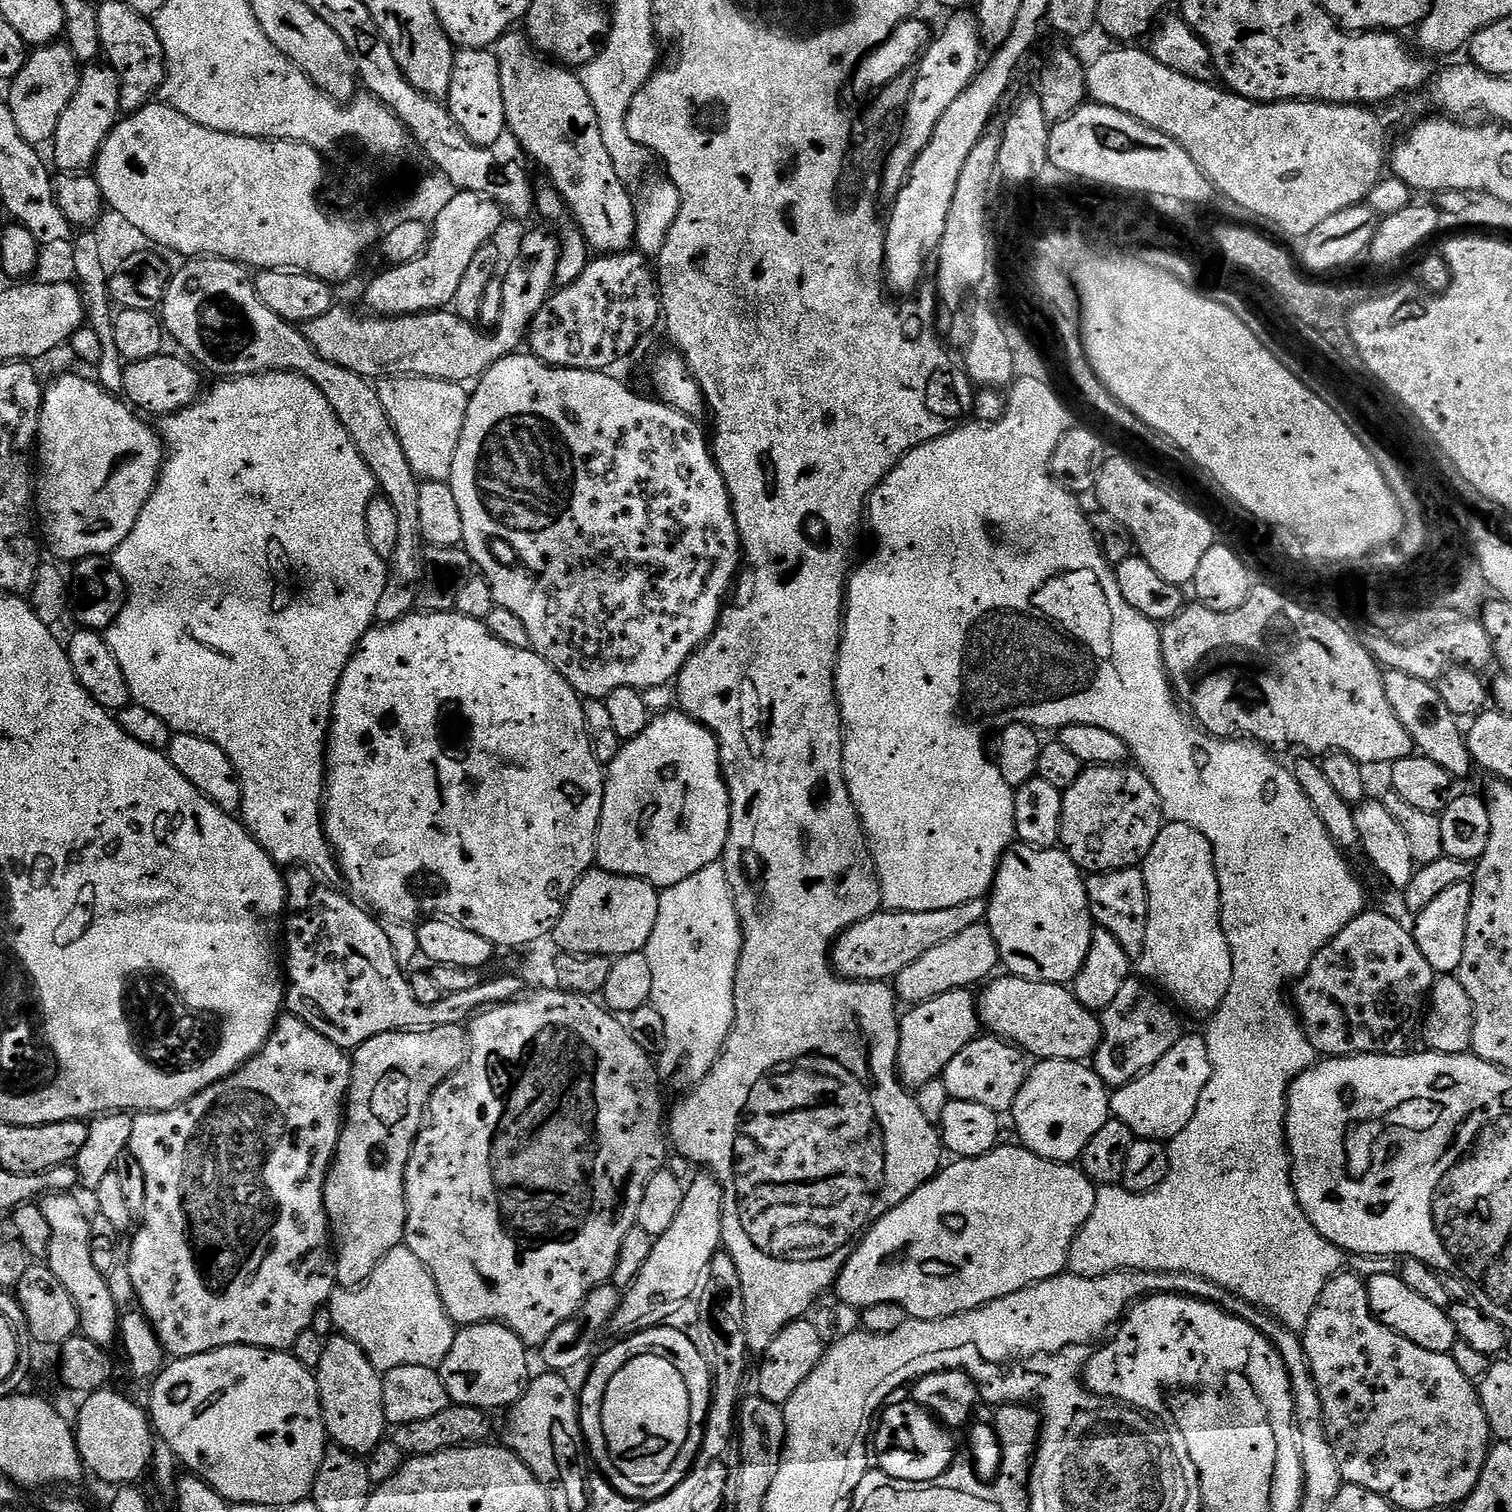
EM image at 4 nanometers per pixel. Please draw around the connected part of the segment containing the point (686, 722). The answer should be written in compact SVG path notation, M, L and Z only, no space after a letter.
M673 710L673 712L664 712L661 716L653 715L649 719L646 730L642 730L642 734L638 734L638 738L621 743L620 753L606 768L602 814L600 815L600 825L596 831L595 863L599 867L606 872L649 880L658 890L678 886L678 882L690 878L690 874L698 874L698 870L702 870L702 866L710 866L723 857L729 830L730 798L728 797L728 787L724 781L724 776L720 773L720 744L716 740L716 735L710 729L702 726L697 720L690 718L684 712Z

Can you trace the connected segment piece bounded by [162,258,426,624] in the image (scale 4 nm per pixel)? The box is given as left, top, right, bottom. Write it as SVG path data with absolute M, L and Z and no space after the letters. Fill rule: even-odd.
M192 258L179 271L181 272L177 276L175 273L168 281L168 289L162 305L162 323L167 335L171 339L173 336L185 348L183 351L205 373L206 371L213 372L216 378L231 378L257 376L259 372L297 372L299 376L305 376L307 380L314 382L314 386L318 386L322 394L326 394L326 402L330 402L330 406L336 411L337 418L350 434L358 454L371 470L377 489L390 502L390 506L394 506L394 514L398 517L398 542L394 545L392 559L387 561L388 581L382 599L378 601L376 607L376 620L380 624L391 624L393 620L401 620L409 615L417 607L424 586L426 545L424 539L420 537L422 522L418 515L418 490L421 481L406 458L406 450L402 450L402 442L382 406L382 398L377 385L367 376L359 376L354 374L354 370L346 370L342 366L323 360L314 350L314 346L310 346L303 331L295 323L274 314L274 310L270 310L270 306L266 306L266 302L258 298L253 277L245 265L237 264L235 260Z

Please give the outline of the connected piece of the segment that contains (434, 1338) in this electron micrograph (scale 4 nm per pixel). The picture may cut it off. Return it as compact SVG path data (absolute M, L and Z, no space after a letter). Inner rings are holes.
M401 1246L390 1250L386 1254L386 1258L382 1258L382 1262L378 1262L378 1266L374 1270L374 1274L370 1274L370 1278L361 1284L355 1290L337 1287L332 1293L332 1297L328 1299L326 1305L331 1317L333 1318L333 1326L339 1335L350 1338L358 1347L364 1351L366 1358L370 1358L370 1362L376 1368L376 1371L383 1374L394 1370L398 1366L426 1366L427 1368L439 1369L440 1363L446 1358L446 1354L450 1354L450 1346L454 1346L454 1338L456 1337L458 1328L452 1323L452 1319L448 1316L448 1311L442 1306L442 1298L438 1294L438 1286L434 1282L434 1278L426 1270L426 1266L418 1258L418 1254L414 1254L407 1246Z

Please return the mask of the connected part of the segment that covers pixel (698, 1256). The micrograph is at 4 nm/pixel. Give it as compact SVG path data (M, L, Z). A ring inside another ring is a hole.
M693 1175L687 1181L678 1218L674 1218L666 1234L653 1239L650 1258L646 1258L638 1278L634 1278L634 1282L623 1293L618 1310L612 1318L611 1331L628 1334L641 1325L659 1325L667 1321L676 1305L697 1295L714 1254L722 1248L720 1235L724 1191L715 1176L704 1175Z

